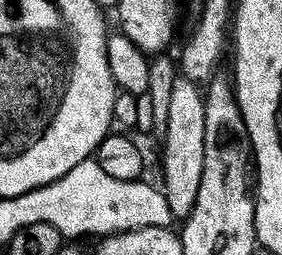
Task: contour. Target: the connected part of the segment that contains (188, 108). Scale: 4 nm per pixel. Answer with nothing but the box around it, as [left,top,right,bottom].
[162,76,206,220]

